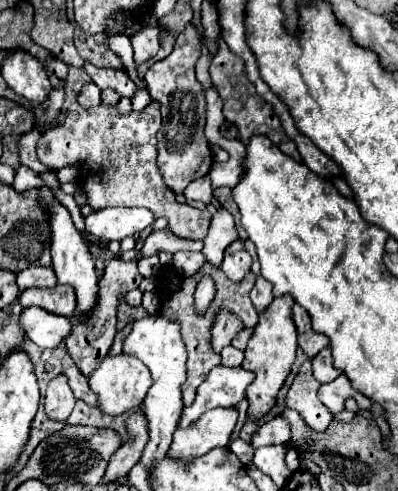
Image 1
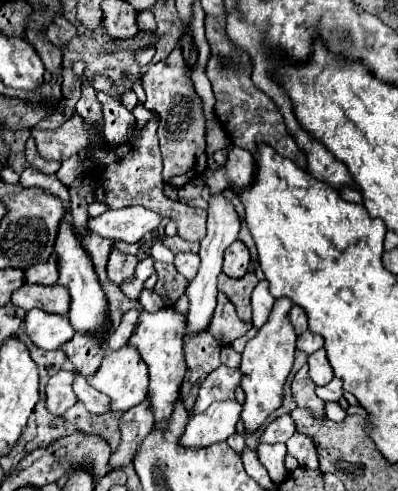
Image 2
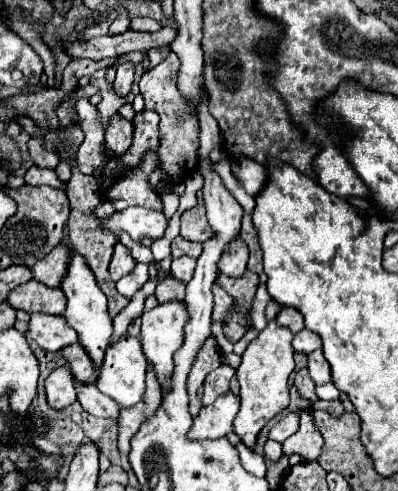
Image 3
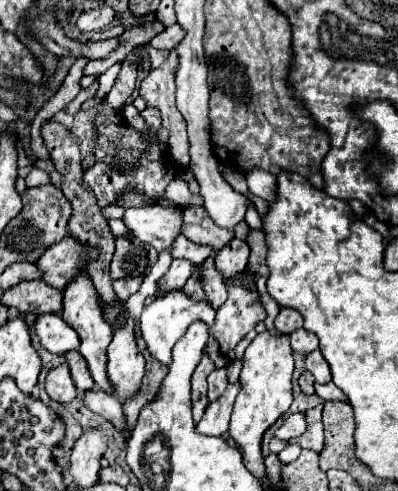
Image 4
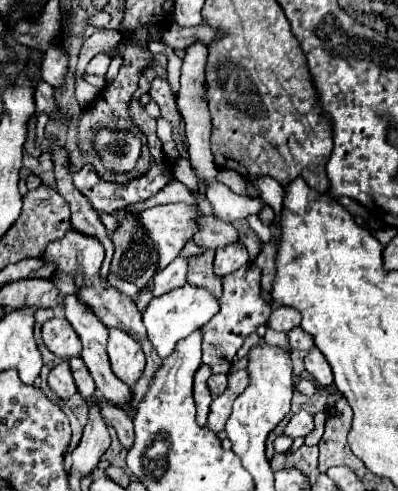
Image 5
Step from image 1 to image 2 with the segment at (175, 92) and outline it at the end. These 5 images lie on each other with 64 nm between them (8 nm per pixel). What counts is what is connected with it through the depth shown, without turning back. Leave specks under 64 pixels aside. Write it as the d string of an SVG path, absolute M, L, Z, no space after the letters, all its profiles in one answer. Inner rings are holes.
M174 48L166 60L152 64L142 76L142 86L146 92L144 108L156 110L160 114L158 140L160 140L160 152L164 162L162 176L164 182L172 184L174 188L182 188L194 178L194 164L196 164L196 174L202 174L206 170L202 102L194 90L192 80L188 78L190 78L188 68L180 48Z

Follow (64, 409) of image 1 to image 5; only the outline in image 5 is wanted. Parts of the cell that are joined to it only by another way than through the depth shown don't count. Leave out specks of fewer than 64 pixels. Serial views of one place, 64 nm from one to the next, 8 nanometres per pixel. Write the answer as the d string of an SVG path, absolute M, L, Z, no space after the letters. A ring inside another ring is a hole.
M64 360L62 364L58 364L50 376L48 376L48 384L52 388L52 392L56 396L60 396L62 400L68 400L70 396L74 396L78 392L76 388L76 382L72 378L72 370L70 370L70 364Z

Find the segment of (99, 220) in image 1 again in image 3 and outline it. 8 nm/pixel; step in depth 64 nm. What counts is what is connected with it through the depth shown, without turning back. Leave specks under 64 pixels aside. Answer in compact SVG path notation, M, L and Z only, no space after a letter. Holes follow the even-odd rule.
M132 206L122 212L116 212L112 218L106 218L102 222L110 232L118 234L124 230L135 241L141 241L144 238L160 240L164 238L164 232L168 226L168 218L164 216L164 212L146 210L140 206Z

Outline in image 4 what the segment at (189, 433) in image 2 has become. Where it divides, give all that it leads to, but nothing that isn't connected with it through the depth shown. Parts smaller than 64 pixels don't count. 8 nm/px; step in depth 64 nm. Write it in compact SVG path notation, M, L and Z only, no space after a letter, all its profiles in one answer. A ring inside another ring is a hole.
M240 382L236 384L228 384L226 392L208 404L206 412L204 412L204 418L200 420L200 424L196 424L196 430L200 434L206 434L206 436L222 436L228 432L228 424L230 424L230 414L232 414L232 406L234 406L234 400L240 392Z

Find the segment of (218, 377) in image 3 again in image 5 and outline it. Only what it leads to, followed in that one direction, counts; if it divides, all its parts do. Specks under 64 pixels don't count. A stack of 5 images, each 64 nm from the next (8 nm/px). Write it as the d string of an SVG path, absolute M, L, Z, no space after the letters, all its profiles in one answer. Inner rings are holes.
M212 374L208 378L208 388L210 388L212 398L220 396L224 392L224 388L226 388L226 374Z

